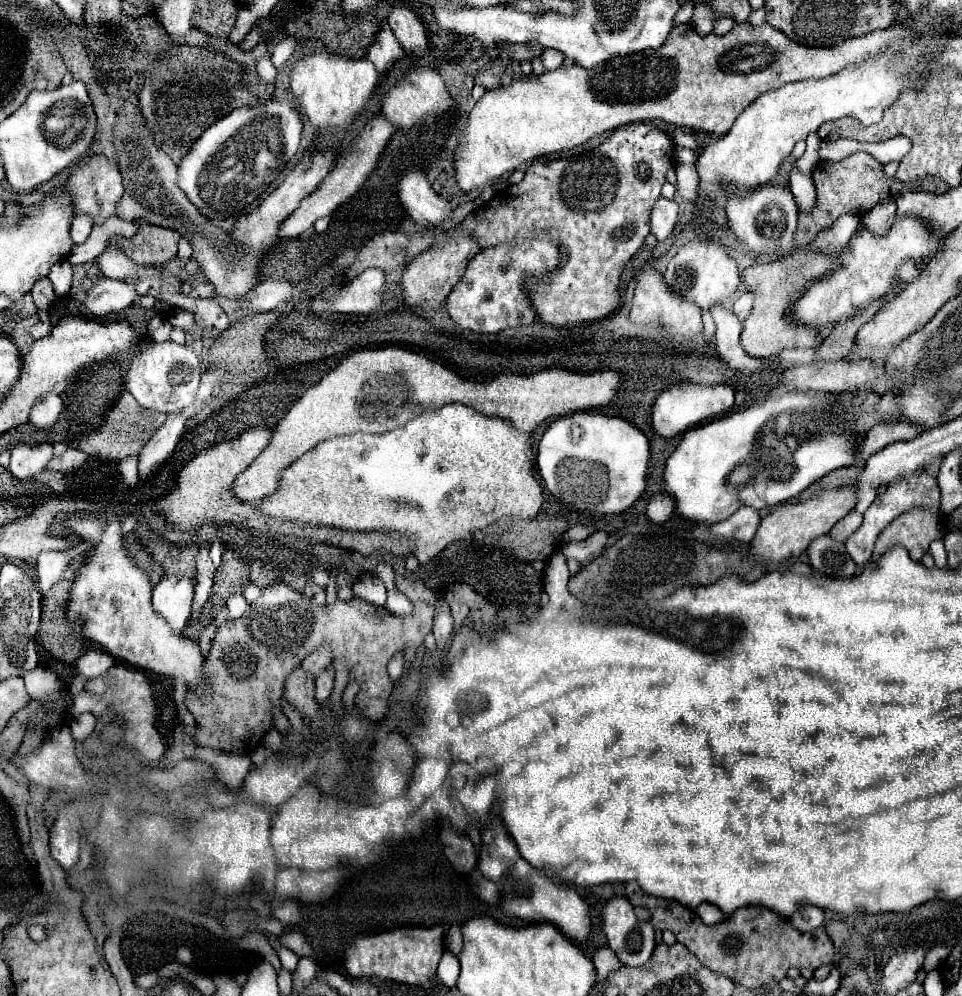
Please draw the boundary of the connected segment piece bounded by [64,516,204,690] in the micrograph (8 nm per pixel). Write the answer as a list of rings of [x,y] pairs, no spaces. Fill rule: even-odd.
[[[118,516],[80,520],[70,518],[64,526],[76,534],[82,542],[90,544],[88,560],[78,568],[70,590],[66,620],[72,628],[98,644],[102,644],[114,658],[130,662],[138,668],[152,670],[156,674],[178,674],[182,682],[192,690],[202,678],[204,656],[194,640],[176,634],[168,622],[152,608],[152,584],[144,570],[140,570],[126,546],[122,520]]]

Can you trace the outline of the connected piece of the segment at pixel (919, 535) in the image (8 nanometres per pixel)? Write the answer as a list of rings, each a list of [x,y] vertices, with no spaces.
[[[912,508],[904,512],[892,524],[888,524],[884,532],[880,532],[874,546],[874,558],[900,544],[910,552],[912,560],[920,560],[932,540],[944,538],[944,528],[938,526],[940,518],[942,514],[930,508]]]

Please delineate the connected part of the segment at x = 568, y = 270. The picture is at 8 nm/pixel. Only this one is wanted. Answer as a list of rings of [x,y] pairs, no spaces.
[[[650,122],[620,126],[602,144],[584,150],[578,156],[534,162],[520,184],[500,190],[490,202],[472,214],[476,222],[474,236],[478,244],[486,248],[502,242],[524,240],[530,232],[546,228],[558,242],[560,250],[566,252],[566,260],[548,276],[524,282],[524,292],[528,294],[538,318],[556,328],[572,328],[576,324],[604,320],[620,308],[620,274],[650,234],[650,212],[660,198],[660,188],[666,182],[666,170],[674,164],[672,156],[670,136],[654,128]]]

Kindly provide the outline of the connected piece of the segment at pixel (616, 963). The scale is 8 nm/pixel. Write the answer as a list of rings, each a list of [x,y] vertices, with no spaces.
[[[600,948],[592,960],[594,960],[594,966],[596,966],[600,980],[604,980],[610,972],[616,972],[622,968],[622,962],[618,960],[618,956],[610,948]]]

